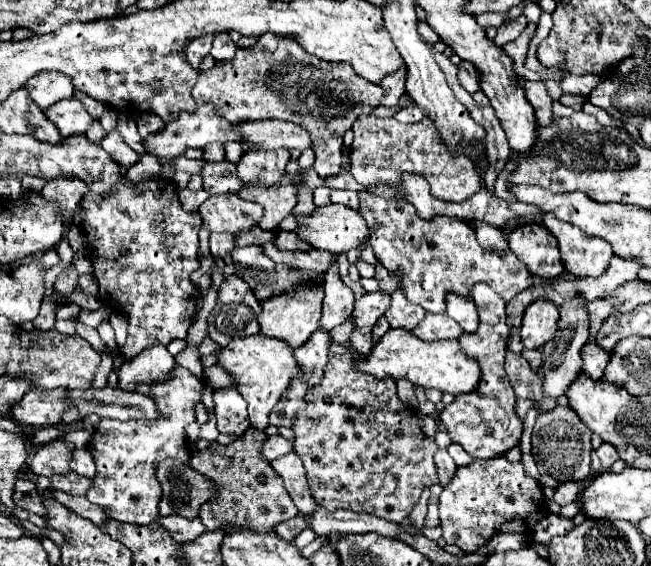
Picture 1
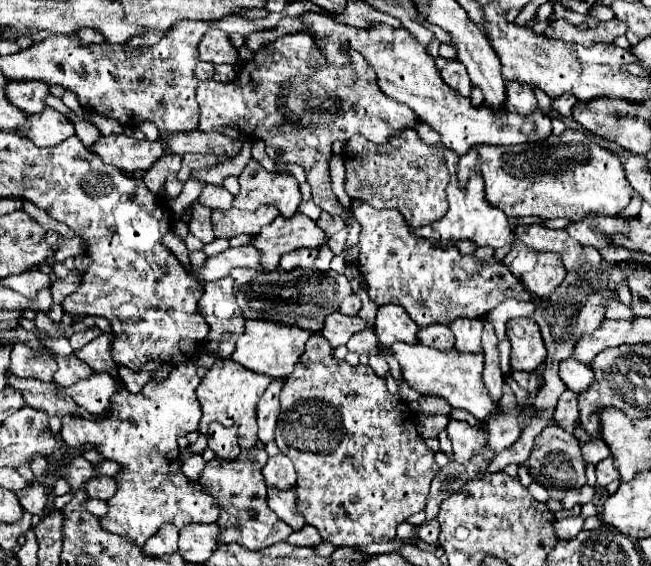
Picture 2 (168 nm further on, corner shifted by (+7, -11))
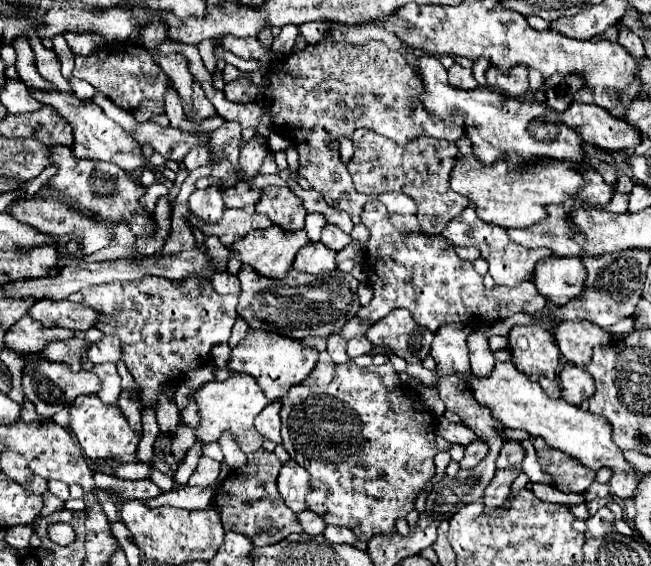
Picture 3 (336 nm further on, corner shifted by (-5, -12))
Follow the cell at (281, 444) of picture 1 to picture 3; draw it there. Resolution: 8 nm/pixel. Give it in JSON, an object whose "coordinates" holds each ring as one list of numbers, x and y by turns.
{"coordinates":[[288,460,280,470,278,490,280,490,280,496,284,498,286,506,292,512,306,510,306,500,304,498,306,498,306,494,310,490,308,472,300,464,296,464,294,460]]}

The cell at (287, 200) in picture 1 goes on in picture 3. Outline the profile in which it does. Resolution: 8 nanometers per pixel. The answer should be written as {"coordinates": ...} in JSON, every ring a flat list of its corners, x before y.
{"coordinates":[[224,210,224,216,214,224,204,224,194,214,190,214,188,220,192,226,198,226,206,236,210,236,210,234,218,236,224,246,234,244,242,236,248,236,248,232,252,232,252,230,272,226,272,220,268,216,248,214,244,210]]}

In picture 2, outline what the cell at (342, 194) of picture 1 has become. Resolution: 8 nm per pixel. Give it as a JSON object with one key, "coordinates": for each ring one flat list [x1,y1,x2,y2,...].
{"coordinates":[[322,213,320,219,316,221,316,225,324,231,326,237,332,237,336,231,340,231,344,227,344,219,336,217,336,215,328,215,328,213]]}

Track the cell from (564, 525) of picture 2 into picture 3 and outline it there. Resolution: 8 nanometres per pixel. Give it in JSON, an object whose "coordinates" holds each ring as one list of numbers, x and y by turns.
{"coordinates":[[600,508,600,510,596,512,596,516,592,516,592,518,586,520,586,532,584,532,584,536,586,536,586,538,606,536,606,534,610,534,610,532,614,530,612,524,614,524,612,512,610,512,608,508]]}

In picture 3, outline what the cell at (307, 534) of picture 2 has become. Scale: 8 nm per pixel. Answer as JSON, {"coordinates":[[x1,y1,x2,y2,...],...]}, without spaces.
{"coordinates":[[326,526,324,530,324,538,330,542,346,542,346,544,354,544,356,538,348,528,340,528,340,526]]}

